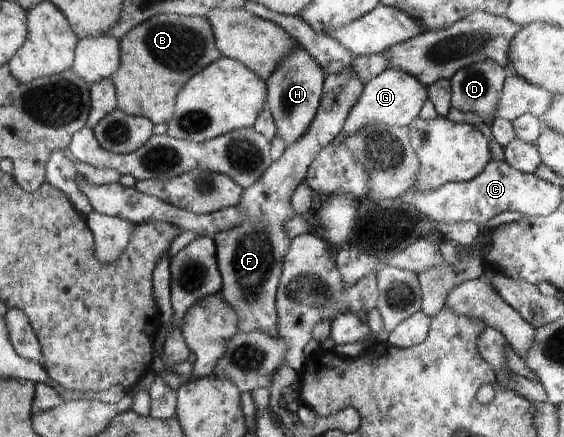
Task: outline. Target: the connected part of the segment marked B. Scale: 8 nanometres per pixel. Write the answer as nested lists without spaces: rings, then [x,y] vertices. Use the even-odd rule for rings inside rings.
[[[153,16],[138,24],[120,38],[120,68],[110,78],[116,88],[118,108],[133,116],[152,120],[154,125],[168,123],[175,112],[175,98],[185,82],[204,70],[223,55],[216,45],[216,35],[212,25],[205,18],[187,18],[187,16]]]

